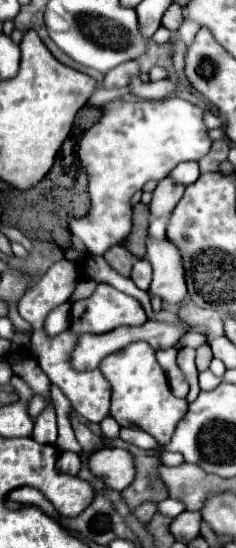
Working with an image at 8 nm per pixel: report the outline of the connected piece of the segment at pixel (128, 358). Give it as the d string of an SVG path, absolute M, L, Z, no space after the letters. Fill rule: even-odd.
M134 341L122 351L108 355L100 363L100 371L112 387L110 415L120 427L132 427L150 433L160 447L166 447L174 435L174 427L186 415L186 399L174 397L168 379L154 357L154 349L146 341Z

